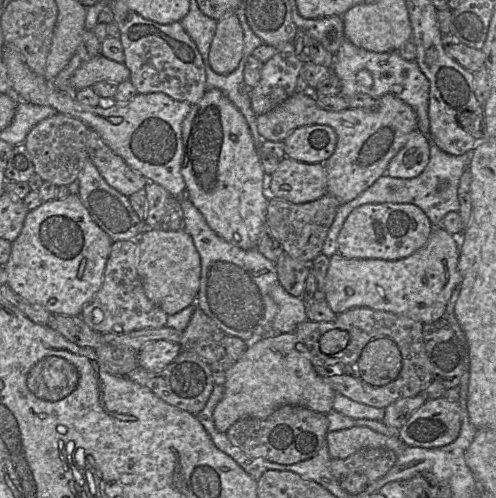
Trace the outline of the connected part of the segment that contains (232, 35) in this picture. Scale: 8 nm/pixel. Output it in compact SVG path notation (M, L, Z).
M236 12L226 14L217 22L209 61L218 74L229 74L239 65L244 52L244 34Z

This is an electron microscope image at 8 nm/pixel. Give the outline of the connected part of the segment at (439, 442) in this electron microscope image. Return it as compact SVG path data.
M433 399L410 416L399 429L398 437L410 447L438 448L458 437L461 424L459 402Z

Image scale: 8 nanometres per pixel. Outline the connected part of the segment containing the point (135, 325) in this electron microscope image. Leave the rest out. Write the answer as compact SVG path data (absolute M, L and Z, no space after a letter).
M119 240L112 243L103 277L103 283L93 298L83 307L80 317L99 333L127 333L144 328L162 328L168 314L151 302L137 273L137 240Z

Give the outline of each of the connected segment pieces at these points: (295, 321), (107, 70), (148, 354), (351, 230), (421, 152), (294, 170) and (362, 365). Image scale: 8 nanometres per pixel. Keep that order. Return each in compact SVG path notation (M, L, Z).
M279 281L272 285L270 295L278 308L271 333L292 333L299 323L307 320L307 303L301 297L290 295Z
M100 54L89 61L82 61L70 78L70 83L75 90L80 90L92 87L103 80L120 83L129 78L130 71L124 63L113 61Z
M168 340L152 341L137 351L138 364L151 372L160 371L173 362L181 351L179 343Z
M363 204L355 208L344 221L337 238L337 253L348 259L406 258L426 245L434 228L425 212L414 204Z
M414 130L405 145L389 162L386 174L394 178L414 178L427 166L429 154L430 138Z
M285 156L271 174L270 190L275 198L295 204L317 200L327 194L324 164L304 163Z
M389 338L370 341L357 362L358 375L373 386L381 386L395 379L401 370L401 354Z

